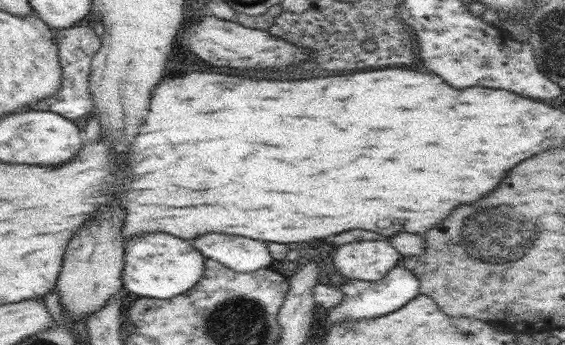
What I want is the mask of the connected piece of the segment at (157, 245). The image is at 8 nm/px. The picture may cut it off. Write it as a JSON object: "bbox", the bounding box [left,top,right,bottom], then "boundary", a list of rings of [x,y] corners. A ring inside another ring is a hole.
{"bbox":[123,234,205,299],"boundary":[[[147,234],[131,238],[125,246],[125,270],[123,284],[129,292],[149,299],[172,299],[177,294],[193,288],[205,274],[205,256],[187,240],[171,234]]]}

